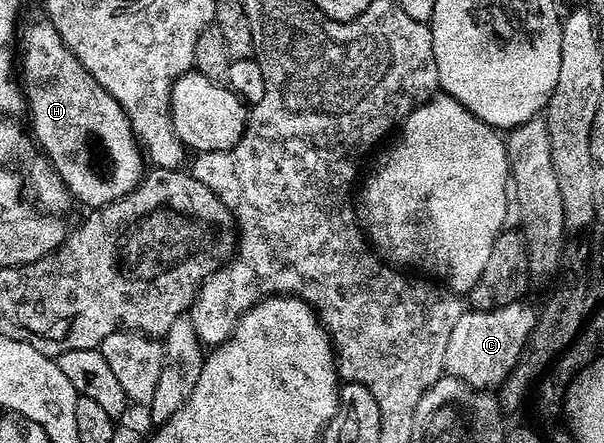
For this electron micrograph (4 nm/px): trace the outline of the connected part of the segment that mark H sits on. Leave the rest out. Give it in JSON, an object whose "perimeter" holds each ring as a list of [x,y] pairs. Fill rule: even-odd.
{"perimeter":[[[47,20],[36,21],[25,29],[23,26],[18,37],[18,77],[22,82],[26,114],[32,120],[32,129],[36,132],[35,144],[42,150],[43,156],[52,162],[57,175],[63,179],[64,186],[75,200],[77,197],[87,207],[99,207],[122,199],[136,189],[146,172],[146,161],[132,133],[128,114],[84,70],[76,56],[64,46],[58,31]]]}

